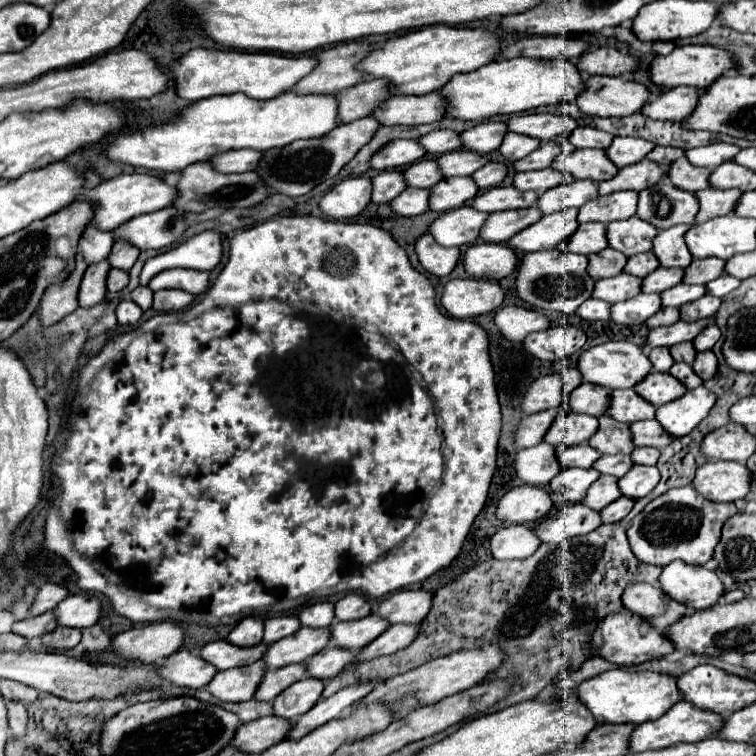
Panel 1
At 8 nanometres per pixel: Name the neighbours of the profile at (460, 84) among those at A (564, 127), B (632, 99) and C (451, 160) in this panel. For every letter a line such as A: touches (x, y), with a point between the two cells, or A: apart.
A: touches (517, 114)
B: touches (581, 90)
C: apart

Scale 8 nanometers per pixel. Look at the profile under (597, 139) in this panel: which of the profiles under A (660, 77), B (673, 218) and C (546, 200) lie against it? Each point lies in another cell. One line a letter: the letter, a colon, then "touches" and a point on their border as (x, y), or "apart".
A: apart
B: apart
C: apart

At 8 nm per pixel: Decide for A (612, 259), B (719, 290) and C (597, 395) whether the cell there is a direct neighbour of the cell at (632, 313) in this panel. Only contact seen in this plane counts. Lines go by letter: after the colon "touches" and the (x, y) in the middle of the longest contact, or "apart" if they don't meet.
A: apart
B: apart
C: apart

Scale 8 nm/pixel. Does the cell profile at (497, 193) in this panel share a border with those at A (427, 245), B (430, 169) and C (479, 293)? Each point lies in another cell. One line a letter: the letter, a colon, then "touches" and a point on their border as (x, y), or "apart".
A: apart
B: apart
C: apart

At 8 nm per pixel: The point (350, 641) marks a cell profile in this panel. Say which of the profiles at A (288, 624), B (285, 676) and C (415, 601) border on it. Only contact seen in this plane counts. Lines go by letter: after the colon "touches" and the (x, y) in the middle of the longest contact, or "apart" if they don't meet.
A: apart
B: apart
C: touches (381, 617)

